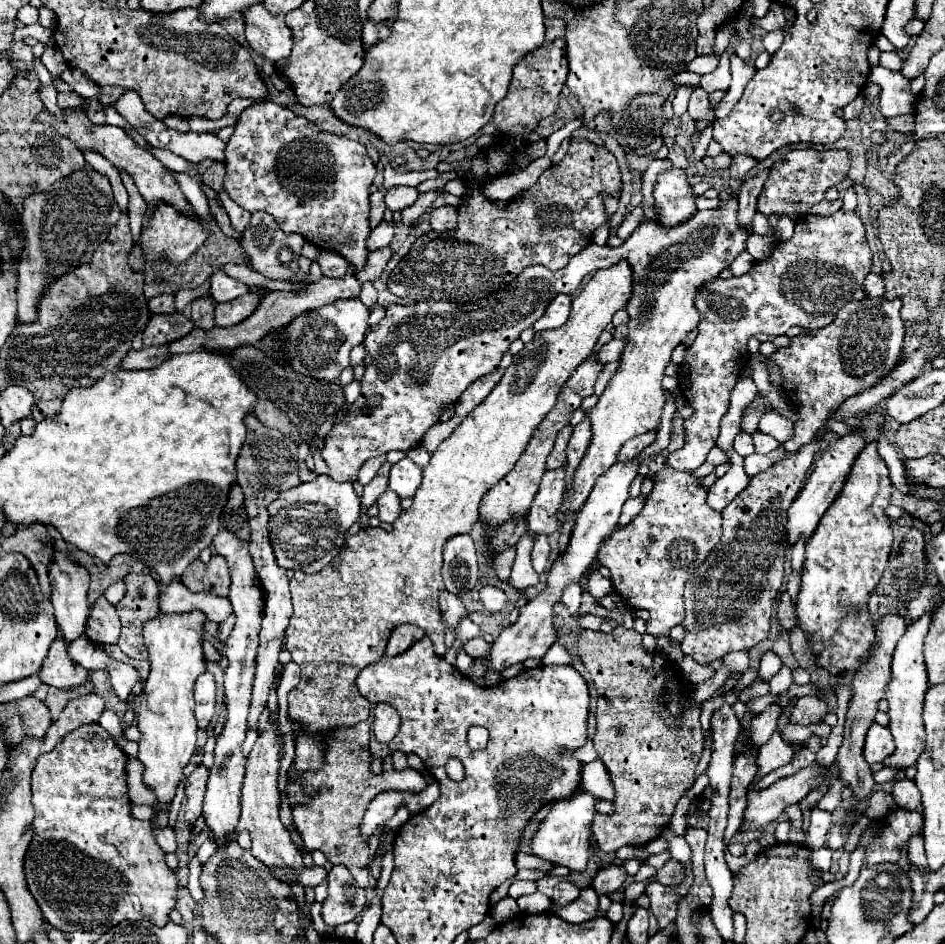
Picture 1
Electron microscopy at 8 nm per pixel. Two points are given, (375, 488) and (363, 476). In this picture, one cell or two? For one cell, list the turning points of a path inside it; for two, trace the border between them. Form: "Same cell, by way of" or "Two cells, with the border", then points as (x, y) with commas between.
Two cells, with the border (364, 485), (368, 484), (377, 475), (379, 468), (387, 461)

